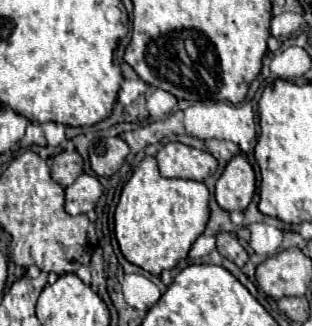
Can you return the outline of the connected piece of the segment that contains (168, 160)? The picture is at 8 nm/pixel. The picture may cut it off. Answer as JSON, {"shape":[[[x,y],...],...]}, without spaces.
{"shape":[[[182,142],[166,144],[162,150],[158,150],[156,160],[164,178],[188,178],[202,182],[218,168],[218,162],[210,152],[196,150]]]}

